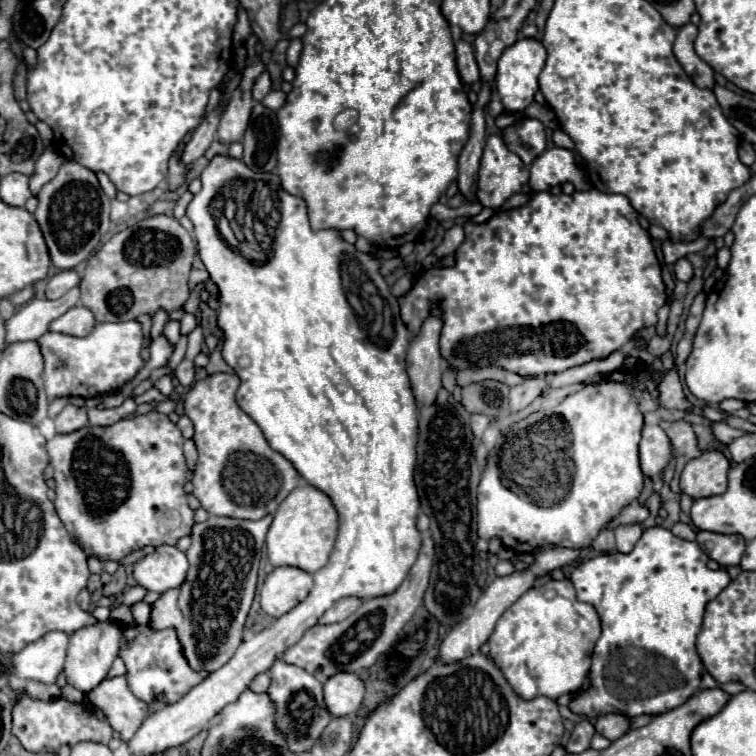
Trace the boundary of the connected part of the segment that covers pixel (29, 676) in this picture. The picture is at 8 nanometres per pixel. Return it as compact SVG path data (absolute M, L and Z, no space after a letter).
M49 632L21 652L13 654L13 674L21 680L37 680L41 684L55 684L63 670L69 634Z

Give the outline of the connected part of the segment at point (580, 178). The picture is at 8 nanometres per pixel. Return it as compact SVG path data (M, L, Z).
M547 148L531 164L529 184L533 190L541 192L545 188L561 186L563 182L573 182L577 191L587 191L592 184L583 170L577 167L575 154L567 148Z

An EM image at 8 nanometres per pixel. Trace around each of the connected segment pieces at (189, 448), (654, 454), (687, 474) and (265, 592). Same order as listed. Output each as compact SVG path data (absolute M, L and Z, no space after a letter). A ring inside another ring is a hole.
M185 440L183 452L185 452L185 458L187 458L187 466L189 466L189 470L193 470L195 464L197 464L197 448L195 448L193 440Z
M645 424L639 442L641 470L645 476L657 476L665 470L671 456L671 440L659 424Z
M703 452L699 458L687 462L685 470L681 472L679 488L689 498L707 498L717 496L727 490L727 472L729 472L729 458L721 452Z
M281 566L267 574L263 588L261 588L261 608L279 618L291 608L295 608L313 588L313 576L305 570Z

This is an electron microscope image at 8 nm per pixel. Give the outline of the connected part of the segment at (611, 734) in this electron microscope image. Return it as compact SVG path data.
M605 714L599 716L595 722L595 728L599 734L603 734L609 740L617 740L619 736L623 736L631 726L631 718L625 714Z

